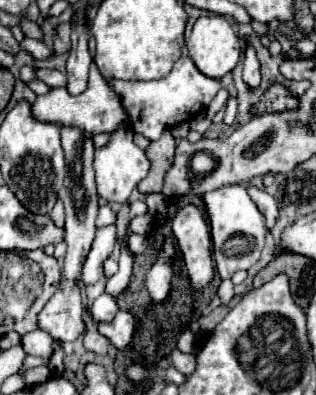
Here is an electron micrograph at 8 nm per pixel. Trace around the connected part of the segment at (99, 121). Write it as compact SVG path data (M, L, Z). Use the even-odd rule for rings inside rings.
M94 64L90 68L88 88L82 94L72 96L72 94L68 94L66 88L52 88L48 94L36 98L32 112L42 122L54 122L60 126L78 126L90 134L114 132L126 124L124 106L120 106L120 98L116 98L116 90L112 90L112 86L108 86L108 82L100 76L100 72Z

